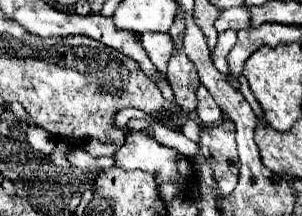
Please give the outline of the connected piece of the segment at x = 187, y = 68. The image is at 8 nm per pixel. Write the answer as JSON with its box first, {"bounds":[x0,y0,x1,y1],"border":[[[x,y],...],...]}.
{"bounds":[167,16,199,114],"border":[[[177,16],[177,20],[173,22],[169,34],[173,38],[175,52],[169,60],[167,78],[173,88],[179,112],[191,114],[195,110],[195,88],[199,86],[199,76],[195,66],[191,64],[191,60],[187,60],[183,52],[183,18],[181,16]]]}

